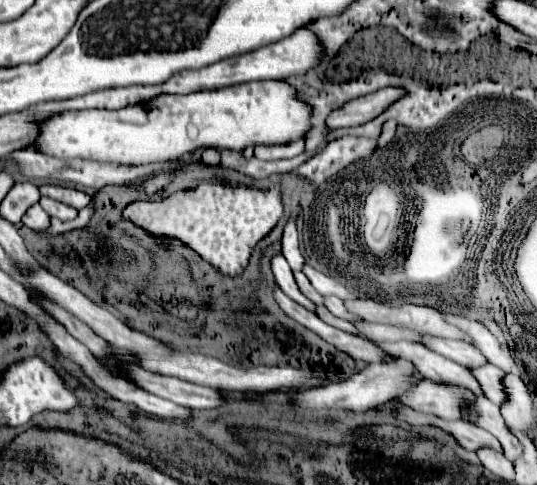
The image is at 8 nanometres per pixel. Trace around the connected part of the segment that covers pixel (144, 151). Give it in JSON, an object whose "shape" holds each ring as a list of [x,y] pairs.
{"shape":[[[254,81],[242,83],[240,87],[226,87],[222,91],[200,91],[196,95],[160,95],[148,103],[140,103],[134,107],[124,107],[122,111],[68,111],[58,119],[50,119],[46,131],[36,141],[40,151],[46,151],[60,159],[82,157],[82,159],[98,159],[126,165],[140,165],[152,161],[168,161],[176,159],[192,149],[206,147],[224,147],[224,149],[246,149],[250,145],[282,145],[296,141],[306,135],[310,129],[312,107],[294,99],[294,91],[286,87],[284,81]]]}

